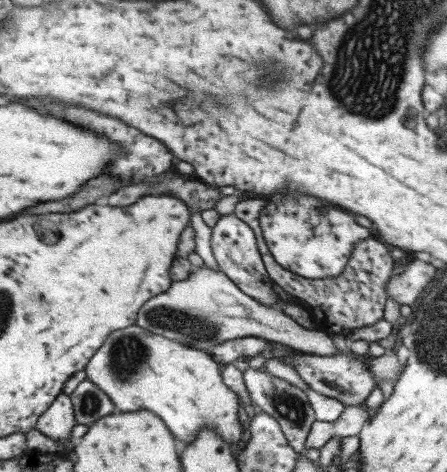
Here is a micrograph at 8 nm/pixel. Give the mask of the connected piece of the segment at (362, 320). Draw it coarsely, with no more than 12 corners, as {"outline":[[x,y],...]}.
{"outline":[[269,199],[234,213],[254,231],[272,281],[328,335],[382,319],[389,247],[369,237],[340,275],[303,278],[278,264],[263,238]]}

